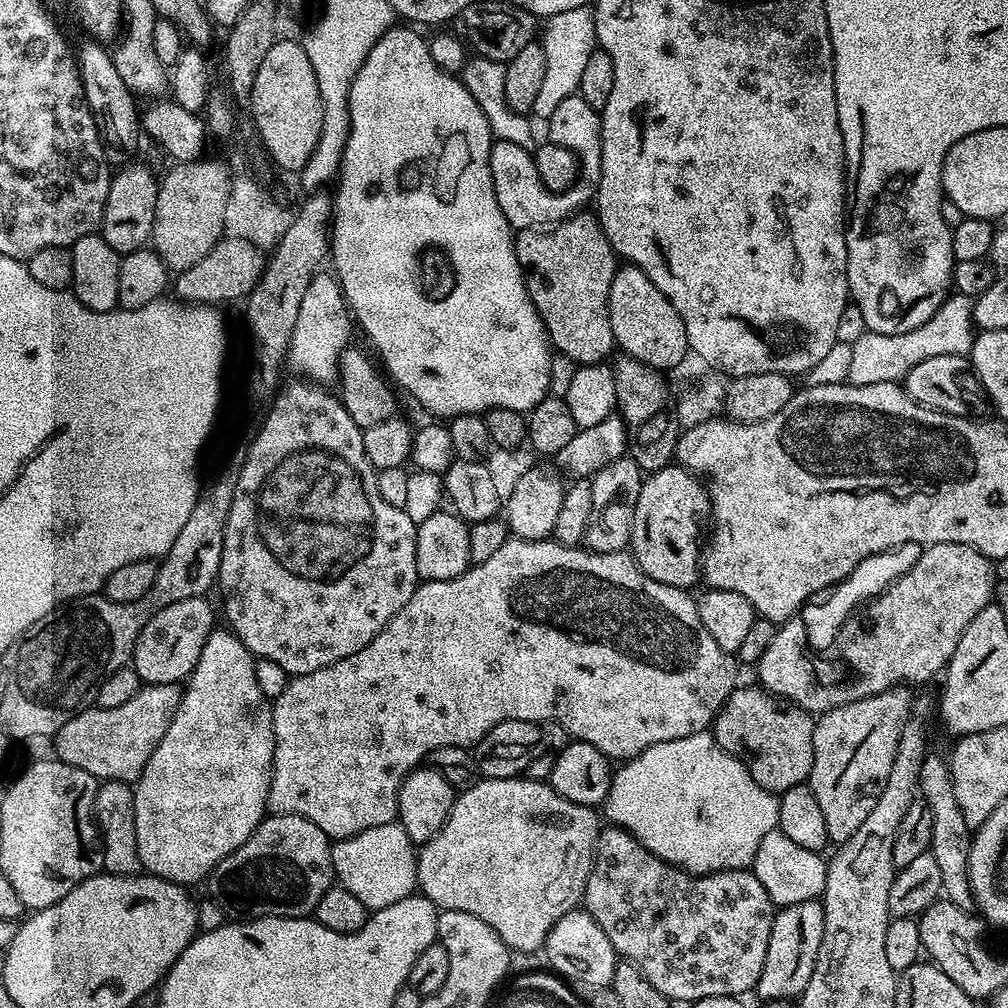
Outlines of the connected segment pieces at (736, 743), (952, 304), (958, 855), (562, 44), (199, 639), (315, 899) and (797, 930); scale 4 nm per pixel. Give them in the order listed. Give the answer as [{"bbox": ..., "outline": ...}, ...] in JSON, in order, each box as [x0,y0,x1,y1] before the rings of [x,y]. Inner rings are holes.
[{"bbox":[710,687,814,794],"outline":[[[763,687],[737,688],[728,696],[710,731],[718,746],[738,758],[750,770],[750,778],[762,790],[779,794],[805,783],[814,766],[813,713],[805,712],[795,702],[789,702]]]},{"bbox":[847,294,978,385],"outline":[[[952,294],[931,318],[918,326],[918,330],[906,330],[906,334],[863,331],[851,343],[853,350],[847,381],[854,385],[900,382],[910,370],[914,370],[914,366],[918,366],[918,362],[926,362],[926,358],[938,358],[942,354],[968,356],[978,335],[973,319],[973,303],[973,297]]]},{"bbox":[918,754,974,909],"outline":[[[930,754],[924,759],[918,792],[934,814],[934,834],[930,853],[934,861],[938,862],[943,895],[954,906],[971,909],[974,897],[972,883],[968,880],[968,855],[974,832],[973,829],[966,826],[966,818],[962,818],[962,810],[958,810],[958,798],[954,798],[954,786],[949,765],[945,761],[943,764],[936,754]]]},{"bbox":[531,7,598,118],"outline":[[[591,7],[562,10],[562,14],[547,17],[542,28],[542,43],[546,54],[546,78],[538,89],[538,98],[531,110],[533,117],[546,118],[554,114],[562,98],[577,95],[582,82],[582,69],[590,59],[590,54],[598,47],[596,39],[596,17]]]},{"bbox":[130,596,214,685],"outline":[[[202,596],[182,598],[182,602],[170,602],[170,606],[158,610],[158,614],[154,614],[154,618],[150,618],[146,626],[142,626],[130,664],[145,685],[179,685],[191,676],[194,666],[198,666],[202,646],[206,646],[206,638],[214,630],[212,608],[208,602]]]},{"bbox":[206,815,336,918],"outline":[[[269,815],[250,834],[250,838],[234,854],[230,854],[218,866],[212,875],[207,877],[206,885],[211,899],[224,907],[225,913],[236,918],[259,918],[262,916],[295,916],[308,918],[315,913],[318,902],[322,902],[322,894],[334,886],[336,871],[332,861],[333,841],[314,822],[305,816]]]},{"bbox":[754,900,824,1002],"outline":[[[807,900],[781,907],[772,920],[770,946],[766,950],[766,962],[754,989],[764,1002],[788,1000],[799,997],[814,974],[814,962],[822,946],[824,933],[824,906],[820,900]]]}]

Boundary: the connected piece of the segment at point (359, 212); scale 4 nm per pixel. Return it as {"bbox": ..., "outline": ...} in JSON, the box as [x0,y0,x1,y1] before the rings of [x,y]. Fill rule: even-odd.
{"bbox":[330,26,554,417],"outline":[[[393,26],[386,34],[382,34],[382,38],[378,38],[378,42],[374,42],[366,62],[362,62],[362,70],[358,70],[350,88],[348,105],[352,125],[340,163],[340,185],[334,191],[334,211],[330,225],[330,260],[336,263],[334,275],[340,281],[340,289],[344,292],[344,299],[355,323],[364,327],[369,342],[376,347],[378,360],[380,355],[379,363],[386,369],[395,387],[405,388],[426,411],[436,415],[433,417],[487,414],[492,408],[527,414],[549,395],[554,349],[548,339],[546,326],[528,293],[526,272],[516,257],[514,229],[510,222],[506,222],[506,214],[502,214],[502,206],[498,206],[498,198],[494,194],[494,182],[490,174],[490,150],[494,143],[492,130],[486,115],[479,109],[462,80],[453,73],[443,72],[436,65],[428,49],[428,40],[420,37],[415,27],[404,27],[408,28]]]}

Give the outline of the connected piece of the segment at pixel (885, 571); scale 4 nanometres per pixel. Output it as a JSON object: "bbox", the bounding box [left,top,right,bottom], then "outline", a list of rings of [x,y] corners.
{"bbox":[798,542,924,650],"outline":[[[906,542],[890,552],[879,552],[864,559],[844,580],[828,588],[823,588],[811,595],[801,608],[798,619],[804,626],[809,647],[815,650],[830,649],[837,643],[838,633],[847,620],[864,603],[875,599],[885,591],[902,574],[910,571],[921,557],[924,546],[916,542]]]}

